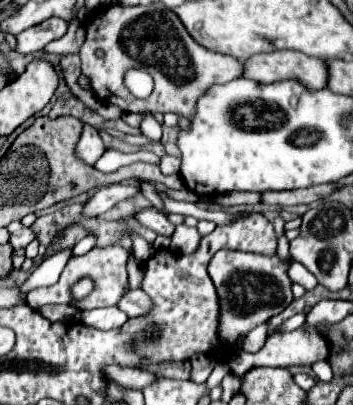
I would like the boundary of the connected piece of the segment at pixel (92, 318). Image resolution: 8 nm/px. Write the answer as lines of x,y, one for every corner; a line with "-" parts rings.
110,306
110,308
96,308
82,312
80,322
98,330
112,330
112,328
120,328
126,320
128,320
126,314
120,312
118,306

